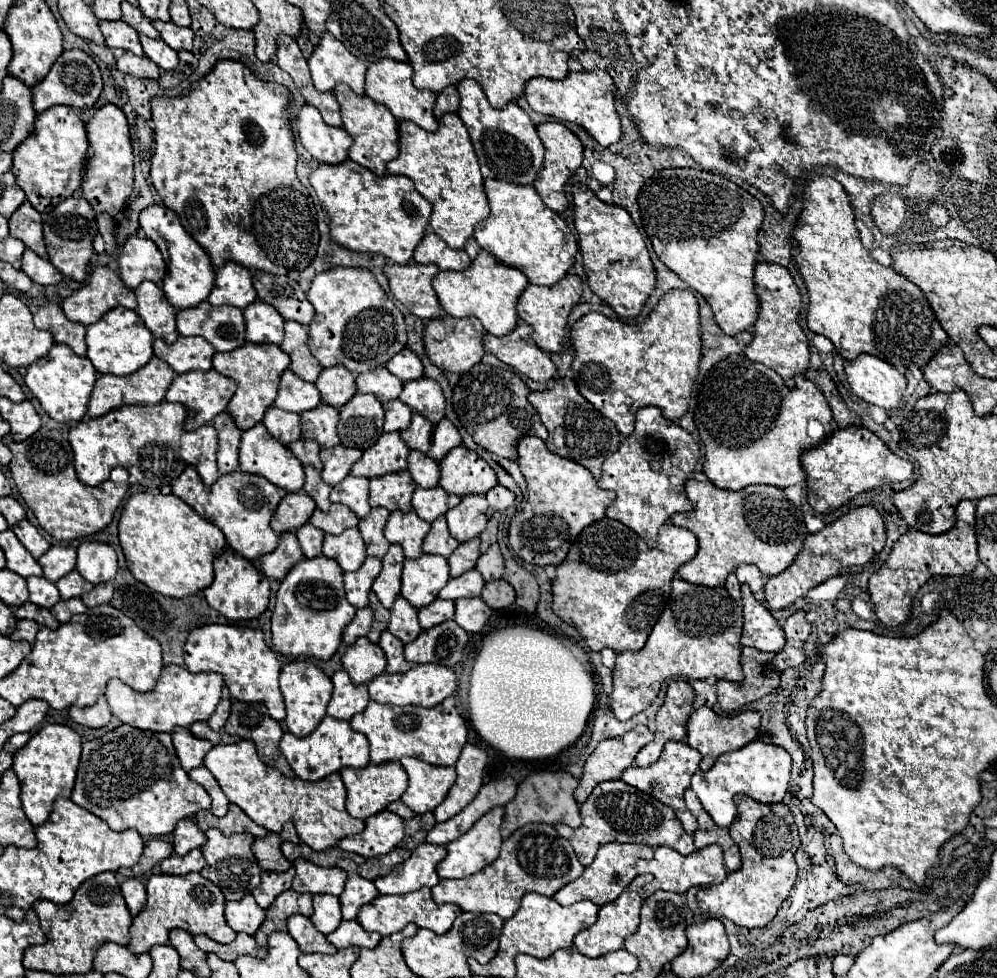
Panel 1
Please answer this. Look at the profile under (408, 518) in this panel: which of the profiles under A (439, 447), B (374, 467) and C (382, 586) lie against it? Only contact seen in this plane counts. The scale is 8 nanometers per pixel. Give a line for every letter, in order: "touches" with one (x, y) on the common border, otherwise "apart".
A: apart
B: apart
C: touches (401, 547)

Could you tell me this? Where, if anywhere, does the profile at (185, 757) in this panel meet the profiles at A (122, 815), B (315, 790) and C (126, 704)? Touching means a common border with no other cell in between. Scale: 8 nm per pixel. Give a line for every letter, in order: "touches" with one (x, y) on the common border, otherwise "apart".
A: touches (176, 754)
B: touches (206, 754)
C: touches (178, 727)

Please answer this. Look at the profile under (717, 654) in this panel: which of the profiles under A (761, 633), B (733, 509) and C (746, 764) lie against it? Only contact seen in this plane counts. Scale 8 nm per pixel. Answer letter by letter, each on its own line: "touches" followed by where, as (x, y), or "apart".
A: touches (742, 623)
B: touches (697, 584)
C: apart

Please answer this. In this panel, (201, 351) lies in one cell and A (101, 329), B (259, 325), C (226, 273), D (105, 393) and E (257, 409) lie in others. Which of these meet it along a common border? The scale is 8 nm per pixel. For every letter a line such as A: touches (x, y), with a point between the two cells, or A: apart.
A: touches (152, 347)
B: apart
C: apart
D: touches (167, 363)
E: touches (211, 359)

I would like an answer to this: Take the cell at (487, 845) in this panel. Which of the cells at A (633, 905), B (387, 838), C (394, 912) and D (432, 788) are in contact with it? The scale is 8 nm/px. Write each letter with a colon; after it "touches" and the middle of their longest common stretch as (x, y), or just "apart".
A: apart
B: apart
C: apart
D: apart

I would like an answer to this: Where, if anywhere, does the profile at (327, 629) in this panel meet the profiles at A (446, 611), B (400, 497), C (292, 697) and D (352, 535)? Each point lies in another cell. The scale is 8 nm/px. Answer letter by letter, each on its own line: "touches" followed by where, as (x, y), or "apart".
A: apart
B: apart
C: touches (302, 658)
D: touches (334, 560)

